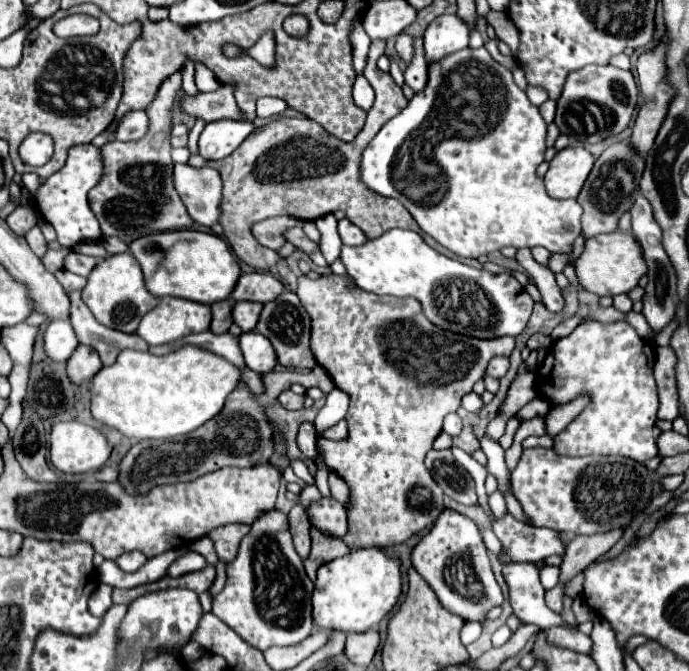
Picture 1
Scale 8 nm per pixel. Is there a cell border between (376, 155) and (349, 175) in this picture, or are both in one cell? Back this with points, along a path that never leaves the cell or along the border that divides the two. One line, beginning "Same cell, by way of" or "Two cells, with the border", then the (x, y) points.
Two cells, with the border (392, 119), (373, 137), (369, 144), (366, 144), (365, 150), (362, 152), (359, 171), (361, 181), (371, 191), (374, 191), (377, 195), (387, 197)

